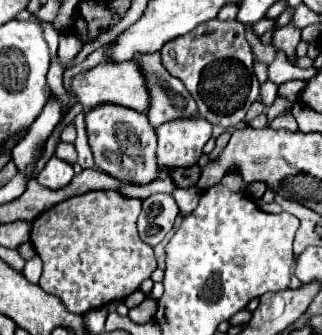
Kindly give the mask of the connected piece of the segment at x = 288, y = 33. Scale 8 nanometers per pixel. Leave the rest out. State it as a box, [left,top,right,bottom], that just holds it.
[272,21,300,63]

